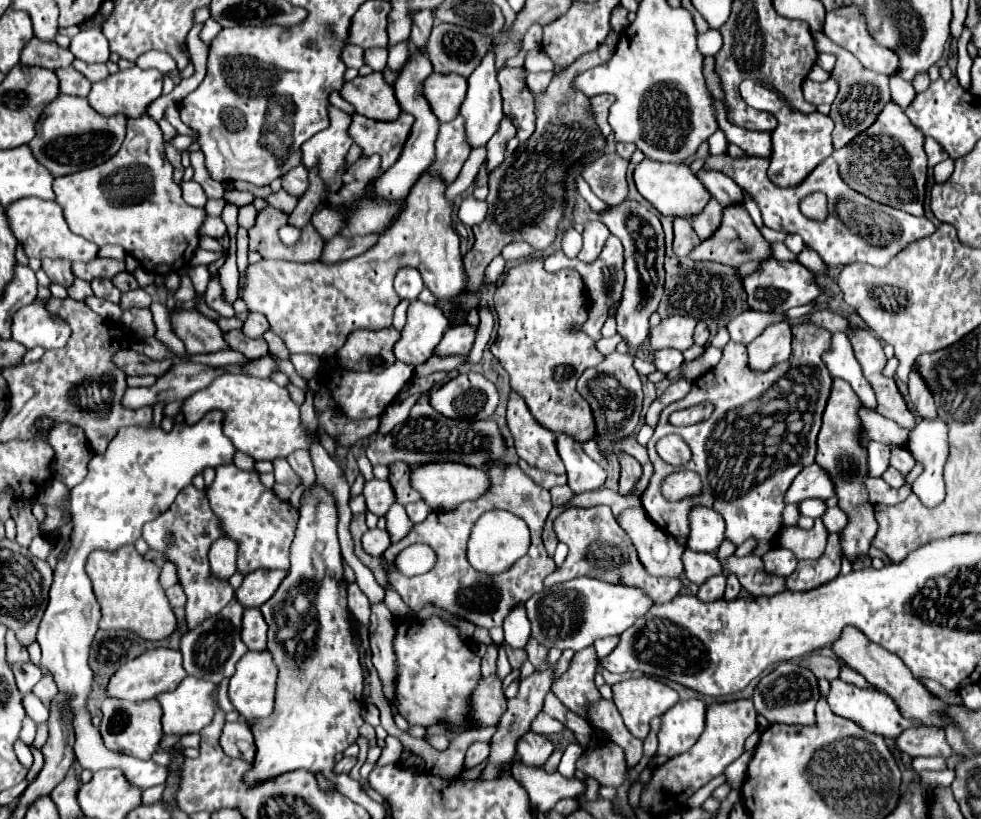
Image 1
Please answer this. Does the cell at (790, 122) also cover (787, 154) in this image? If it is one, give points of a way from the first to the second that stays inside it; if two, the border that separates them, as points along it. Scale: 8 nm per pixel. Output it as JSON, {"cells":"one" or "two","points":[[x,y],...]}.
{"cells":"one","points":[[792,139]]}

